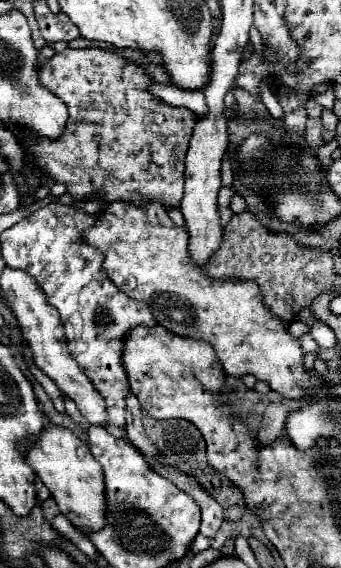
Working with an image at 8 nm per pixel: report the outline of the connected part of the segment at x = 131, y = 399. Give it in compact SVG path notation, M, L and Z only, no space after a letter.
M130 391L124 399L126 399L126 431L128 431L128 437L130 437L132 445L136 449L140 449L140 453L144 453L146 457L156 455L158 453L156 445L144 433L144 427L142 427L144 411L142 411L136 395Z

